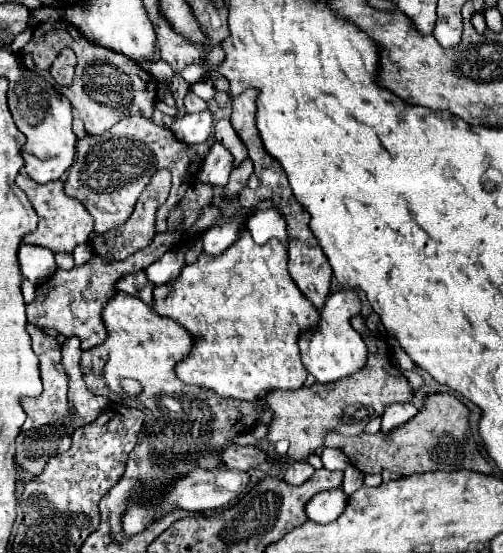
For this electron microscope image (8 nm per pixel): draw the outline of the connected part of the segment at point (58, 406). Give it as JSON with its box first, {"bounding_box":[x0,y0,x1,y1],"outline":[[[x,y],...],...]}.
{"bounding_box":[21,324,69,430],"outline":[[[27,324],[27,334],[31,336],[31,342],[35,346],[35,354],[39,358],[39,372],[41,372],[41,380],[43,380],[43,392],[37,398],[23,398],[21,400],[21,406],[27,414],[27,422],[23,424],[23,430],[31,430],[31,428],[51,424],[51,422],[63,418],[69,410],[69,404],[67,404],[67,374],[61,366],[61,346],[59,346],[57,338],[53,338],[45,330],[41,330],[37,326],[31,326],[31,324]]]}

